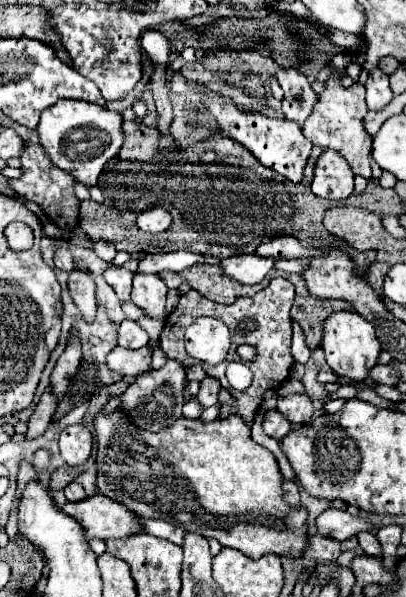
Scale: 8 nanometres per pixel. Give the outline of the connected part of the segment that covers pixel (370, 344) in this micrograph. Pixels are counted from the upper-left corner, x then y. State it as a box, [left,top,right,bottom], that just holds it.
[322,312,380,382]

